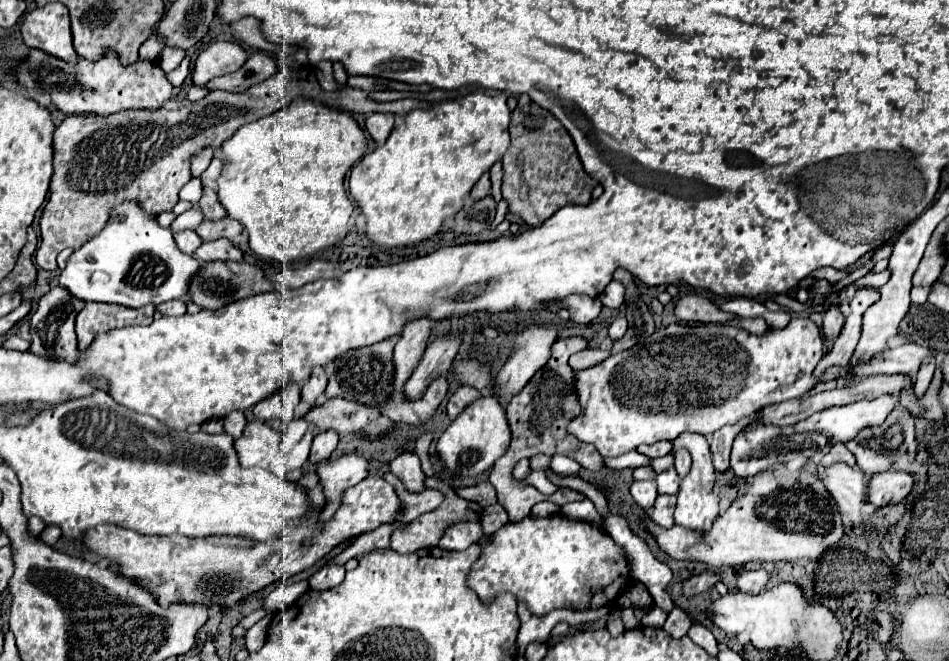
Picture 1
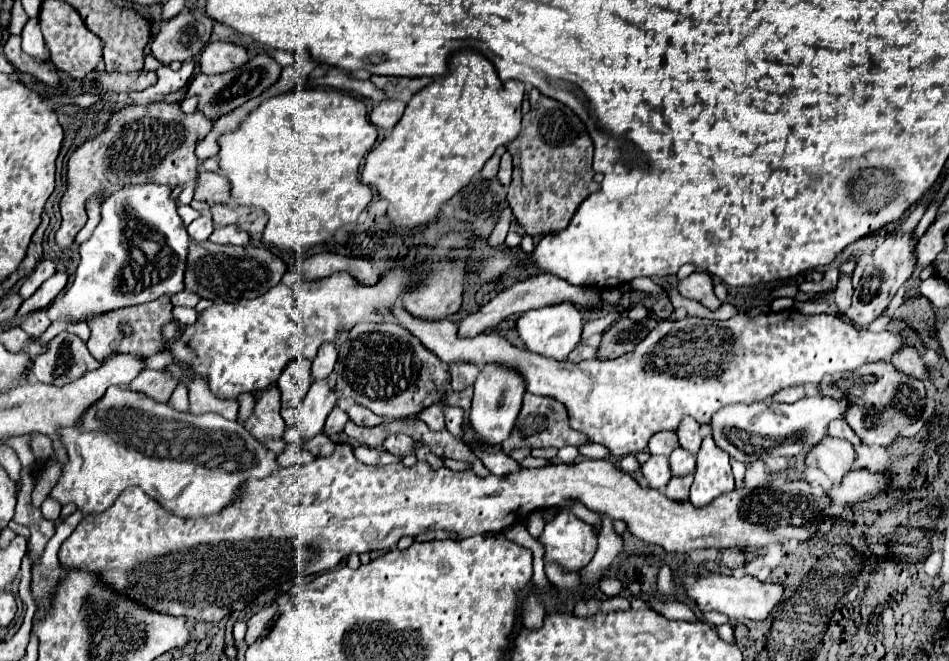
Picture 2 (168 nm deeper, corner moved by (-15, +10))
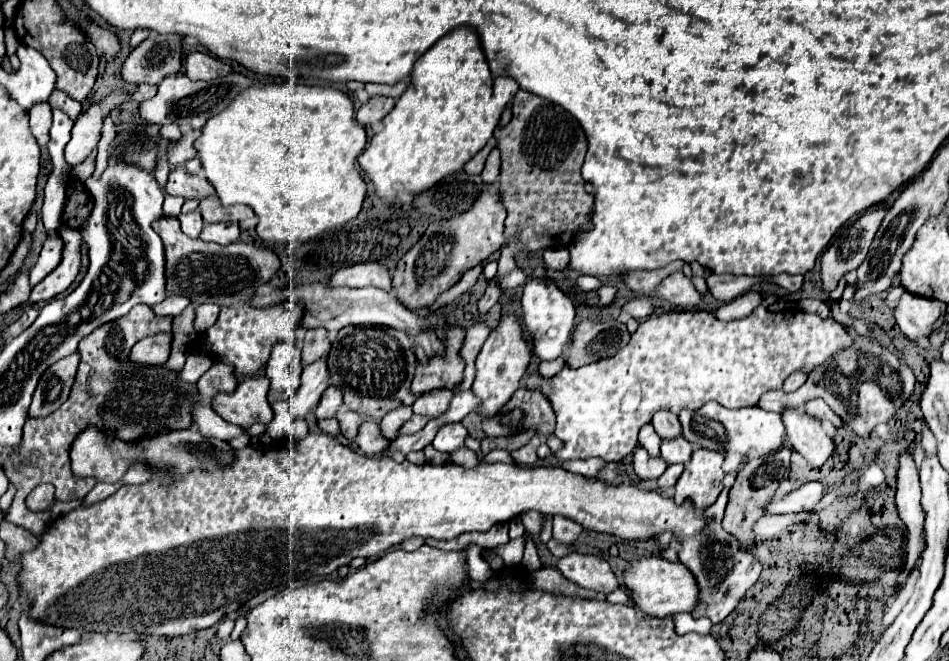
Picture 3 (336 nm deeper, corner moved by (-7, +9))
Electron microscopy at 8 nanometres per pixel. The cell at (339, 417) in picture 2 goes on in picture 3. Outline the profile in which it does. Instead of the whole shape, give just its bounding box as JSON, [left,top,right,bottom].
[314,387,342,419]

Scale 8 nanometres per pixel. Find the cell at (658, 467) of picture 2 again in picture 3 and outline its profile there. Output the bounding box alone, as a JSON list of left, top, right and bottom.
[634,447,668,479]

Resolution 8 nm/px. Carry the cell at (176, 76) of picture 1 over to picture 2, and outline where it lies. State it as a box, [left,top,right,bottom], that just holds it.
[130,61,195,102]

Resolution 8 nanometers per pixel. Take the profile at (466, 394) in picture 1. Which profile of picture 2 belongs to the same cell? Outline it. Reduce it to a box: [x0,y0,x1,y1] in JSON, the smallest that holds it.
[450,364,480,392]

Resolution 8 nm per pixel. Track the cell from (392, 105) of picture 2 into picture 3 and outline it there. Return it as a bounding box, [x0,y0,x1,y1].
[356,95,394,125]

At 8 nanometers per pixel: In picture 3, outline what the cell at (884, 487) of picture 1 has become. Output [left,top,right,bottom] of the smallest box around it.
[764,483,824,513]

